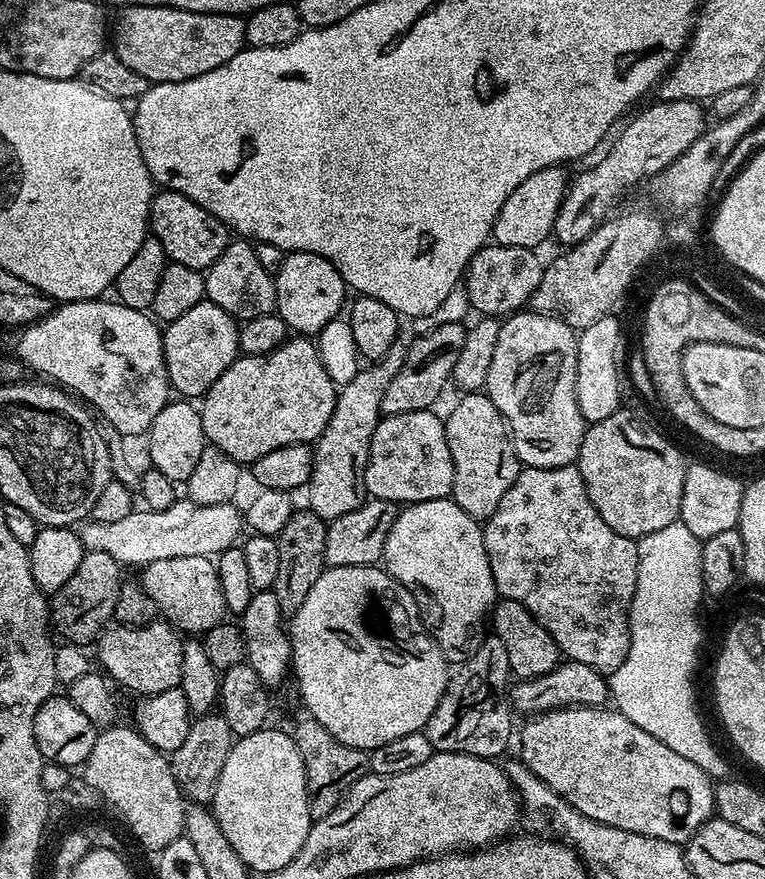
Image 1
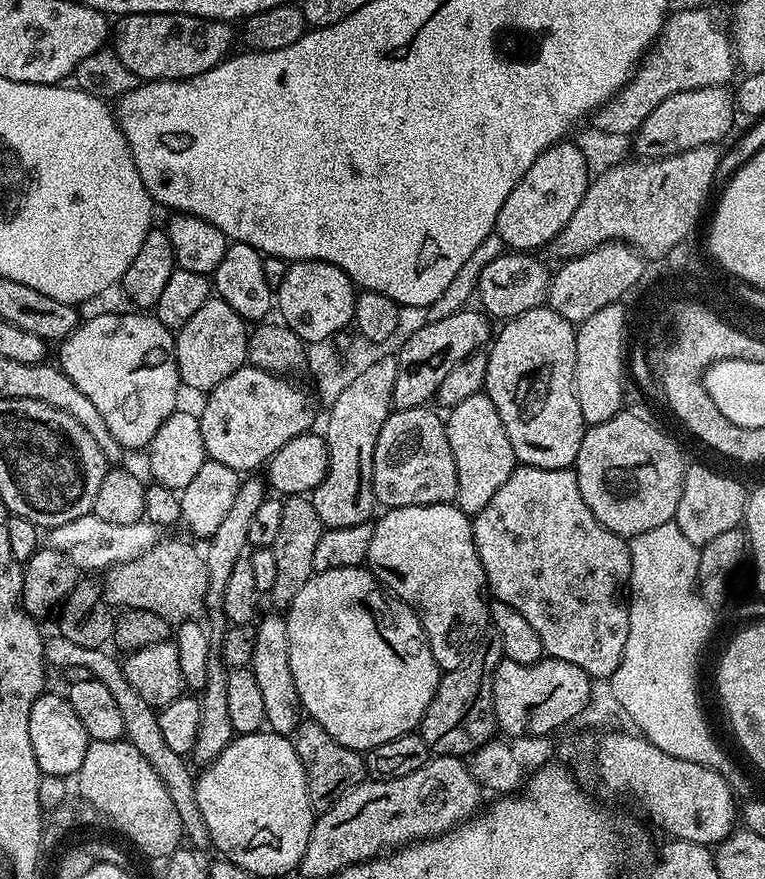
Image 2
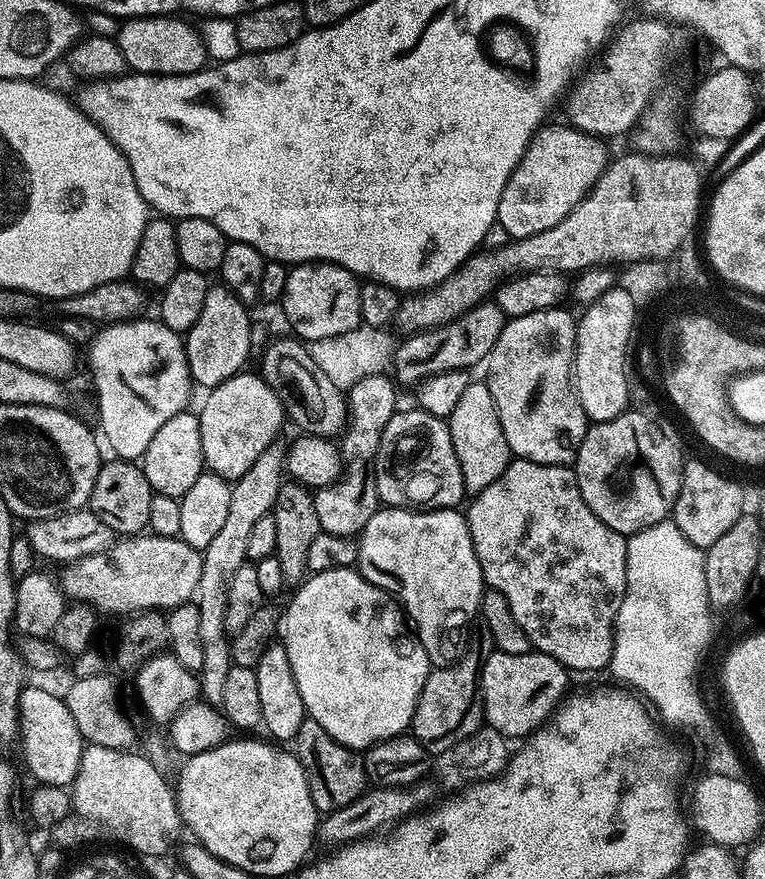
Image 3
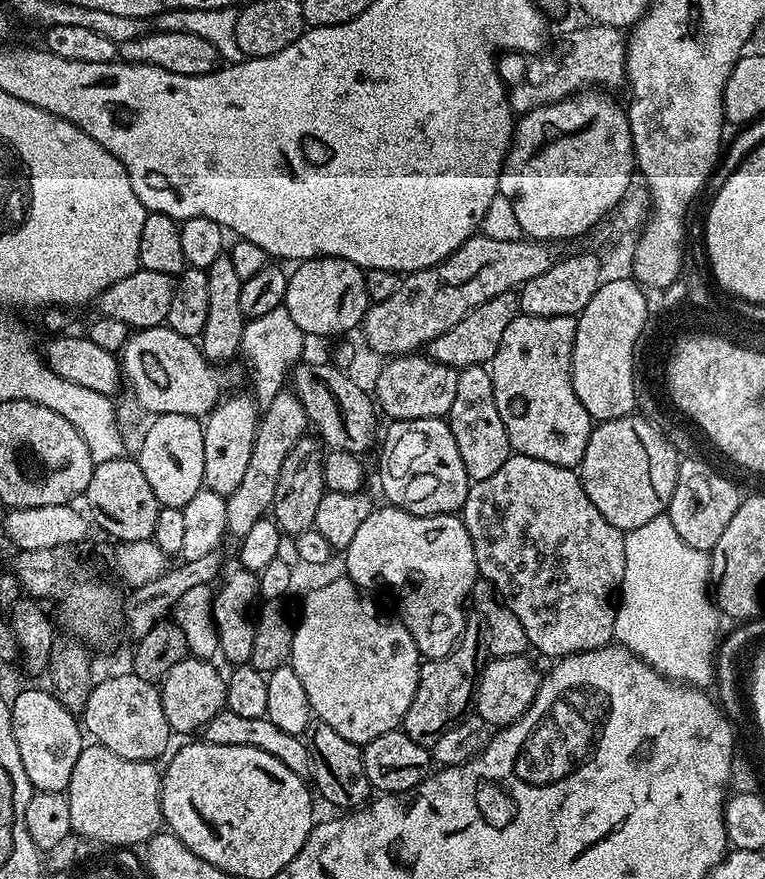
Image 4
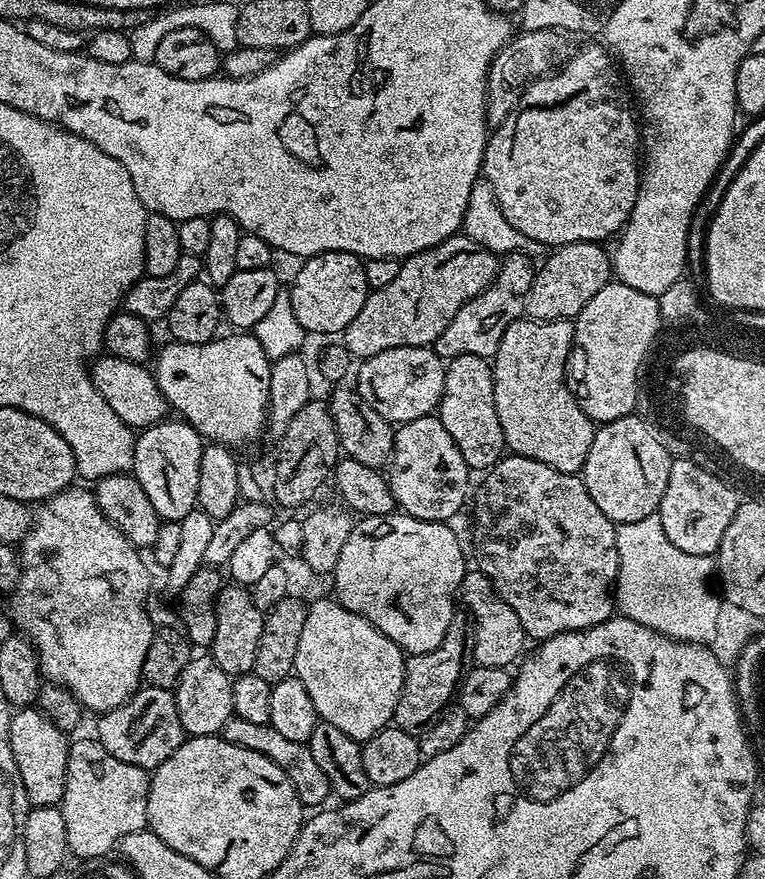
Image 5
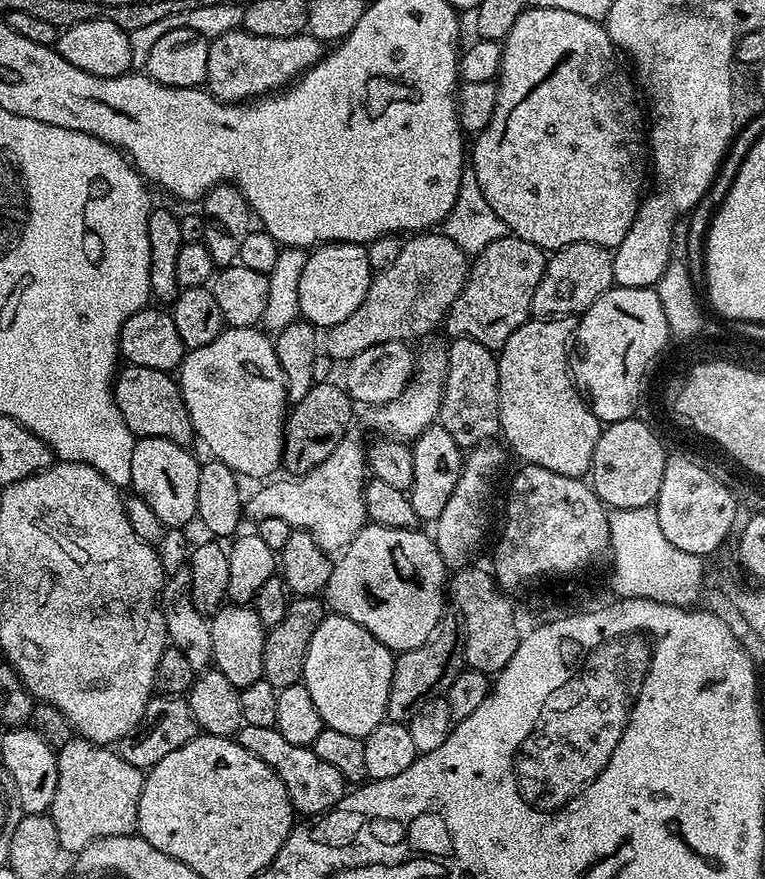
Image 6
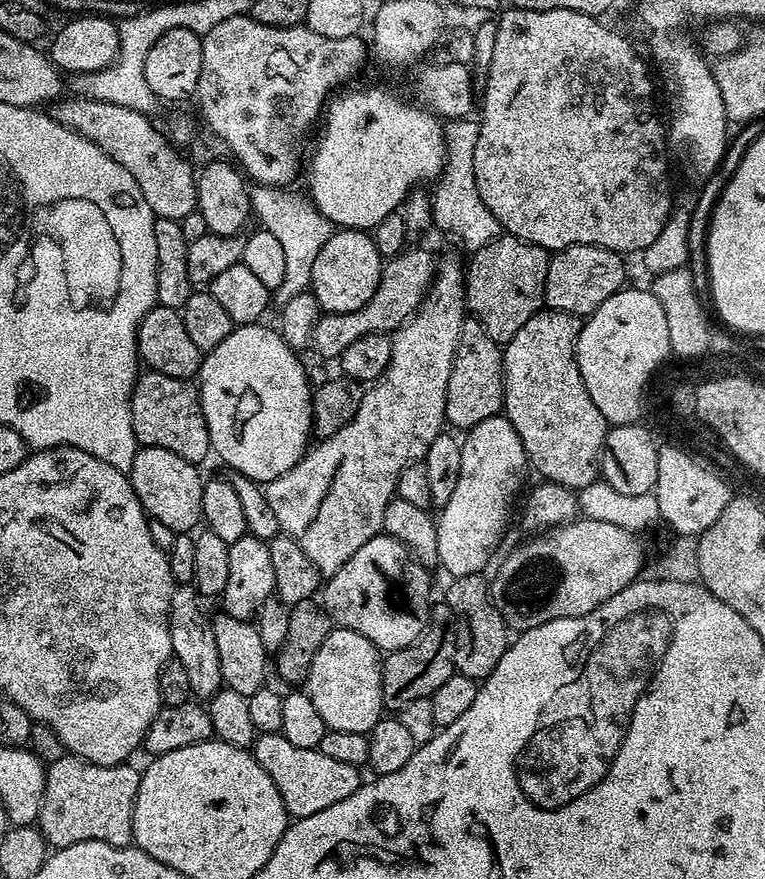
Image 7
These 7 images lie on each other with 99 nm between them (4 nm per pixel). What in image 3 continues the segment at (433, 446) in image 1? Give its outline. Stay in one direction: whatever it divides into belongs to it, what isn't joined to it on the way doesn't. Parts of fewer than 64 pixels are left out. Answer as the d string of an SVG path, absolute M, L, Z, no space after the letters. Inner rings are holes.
M423 410L415 411L397 411L384 427L382 442L378 446L376 455L376 492L380 495L380 503L390 508L409 510L456 508L459 500L465 499L466 493L462 482L462 470L454 454L454 442L450 438L450 430L441 417L431 416Z

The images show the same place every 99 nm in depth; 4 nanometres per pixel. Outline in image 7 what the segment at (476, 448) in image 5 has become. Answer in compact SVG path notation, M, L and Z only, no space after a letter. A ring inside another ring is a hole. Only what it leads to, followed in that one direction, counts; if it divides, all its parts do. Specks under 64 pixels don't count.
M465 318L454 350L450 382L446 386L445 421L461 430L472 429L486 418L501 415L504 407L504 354L475 318Z

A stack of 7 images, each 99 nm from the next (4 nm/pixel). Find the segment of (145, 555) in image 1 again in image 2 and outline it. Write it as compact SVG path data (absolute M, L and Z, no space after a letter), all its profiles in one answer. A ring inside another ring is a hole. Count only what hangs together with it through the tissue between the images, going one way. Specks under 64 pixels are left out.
M89 514L82 518L74 518L74 522L66 522L51 529L47 533L46 540L51 547L62 550L70 557L76 563L77 569L106 570L114 564L138 558L146 550L153 548L158 543L158 529L156 525L147 522L118 526L114 522L102 522L102 518Z

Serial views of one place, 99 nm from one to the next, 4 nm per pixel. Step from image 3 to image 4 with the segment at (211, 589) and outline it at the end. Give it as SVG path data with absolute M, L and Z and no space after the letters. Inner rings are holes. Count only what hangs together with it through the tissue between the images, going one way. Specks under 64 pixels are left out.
M291 390L280 391L274 402L259 413L254 450L250 450L250 463L246 466L246 474L238 485L238 490L226 497L226 526L229 537L239 538L246 535L254 527L254 522L269 515L272 503L276 501L278 474L282 470L282 462L286 462L286 454L290 454L290 450L309 428L306 410Z

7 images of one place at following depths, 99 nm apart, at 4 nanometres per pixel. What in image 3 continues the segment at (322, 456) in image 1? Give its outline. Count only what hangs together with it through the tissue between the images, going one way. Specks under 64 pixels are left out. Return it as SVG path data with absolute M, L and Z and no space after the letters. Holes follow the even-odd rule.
M384 374L362 378L347 389L348 423L339 441L340 457L346 462L344 471L335 484L315 489L314 492L314 510L318 514L321 532L359 537L366 522L370 522L370 518L381 507L380 495L376 492L376 455L386 422L390 422L390 418L398 411L397 385L387 378Z

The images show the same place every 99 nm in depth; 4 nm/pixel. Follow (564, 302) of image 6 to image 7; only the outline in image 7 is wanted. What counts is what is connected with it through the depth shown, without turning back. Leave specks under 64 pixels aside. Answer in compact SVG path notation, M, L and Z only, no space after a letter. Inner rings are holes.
M571 244L569 248L561 248L549 259L546 270L546 286L544 287L544 303L553 312L569 312L581 318L591 316L606 298L610 298L615 292L625 287L624 264L621 253L611 252L605 248L599 248L593 244Z

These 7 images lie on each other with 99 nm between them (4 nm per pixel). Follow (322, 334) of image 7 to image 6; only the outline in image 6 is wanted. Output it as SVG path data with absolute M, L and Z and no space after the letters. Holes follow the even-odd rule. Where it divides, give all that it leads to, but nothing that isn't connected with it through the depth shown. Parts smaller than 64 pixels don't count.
M425 230L409 235L398 259L386 266L386 270L373 275L370 290L366 290L366 298L362 298L362 306L358 306L350 318L323 333L323 351L325 348L332 360L347 362L369 346L378 346L378 342L413 342L419 336L430 335L443 325L450 306L458 294L462 294L469 267L468 253L454 246L443 231Z

